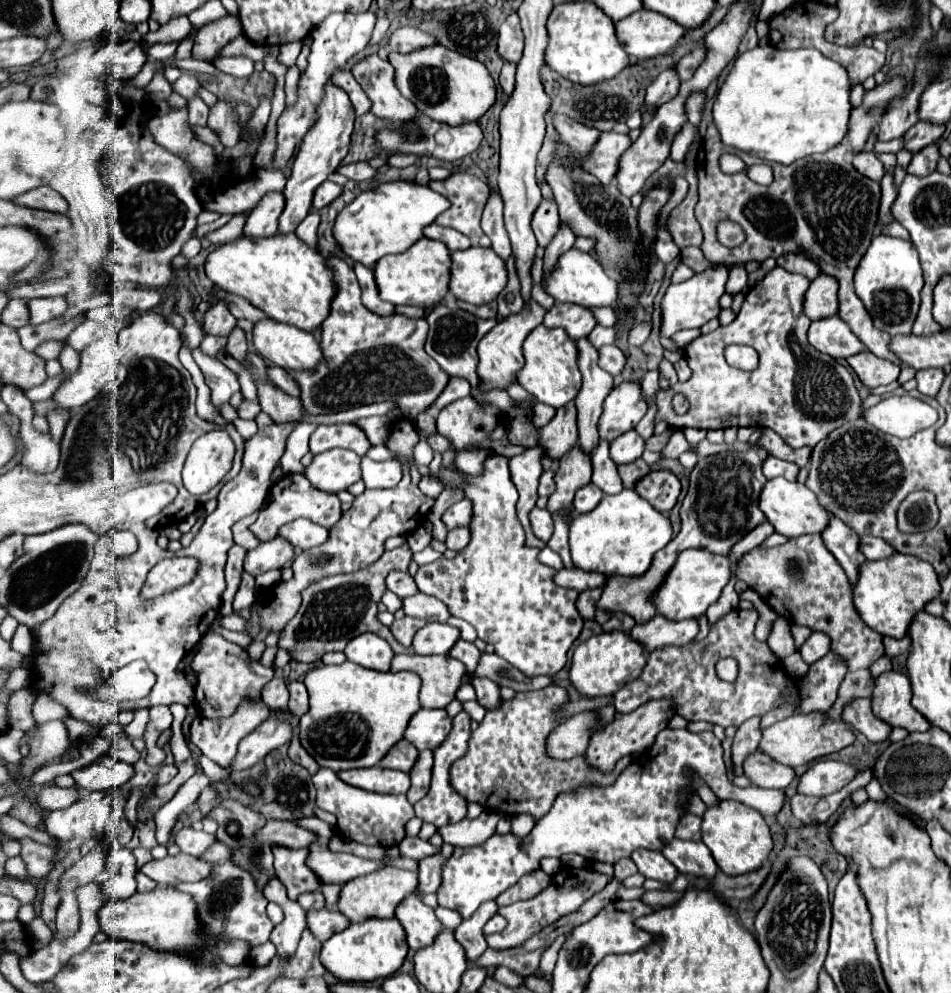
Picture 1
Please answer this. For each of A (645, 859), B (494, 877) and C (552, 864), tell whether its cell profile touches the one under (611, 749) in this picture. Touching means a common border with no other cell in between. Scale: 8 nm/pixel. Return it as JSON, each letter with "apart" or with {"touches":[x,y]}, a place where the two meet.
{"A":"apart","B":{"touches":[653,743]},"C":"apart"}

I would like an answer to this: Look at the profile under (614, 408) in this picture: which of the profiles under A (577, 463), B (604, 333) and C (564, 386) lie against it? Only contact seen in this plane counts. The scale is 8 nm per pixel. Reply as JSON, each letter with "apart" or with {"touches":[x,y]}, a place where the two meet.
{"A":"apart","B":"apart","C":"apart"}

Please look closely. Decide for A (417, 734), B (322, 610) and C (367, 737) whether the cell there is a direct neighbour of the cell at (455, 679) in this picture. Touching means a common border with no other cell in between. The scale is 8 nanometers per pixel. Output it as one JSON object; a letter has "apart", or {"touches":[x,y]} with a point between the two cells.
{"A":{"touches":[433,708]},"B":{"touches":[403,653]},"C":{"touches":[420,679]}}

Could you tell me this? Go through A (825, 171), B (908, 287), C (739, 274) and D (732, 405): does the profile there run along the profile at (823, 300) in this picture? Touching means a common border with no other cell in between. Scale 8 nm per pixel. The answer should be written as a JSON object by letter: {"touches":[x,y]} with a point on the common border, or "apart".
{"A":{"touches":[838,288]},"B":"apart","C":"apart","D":{"touches":[803,303]}}

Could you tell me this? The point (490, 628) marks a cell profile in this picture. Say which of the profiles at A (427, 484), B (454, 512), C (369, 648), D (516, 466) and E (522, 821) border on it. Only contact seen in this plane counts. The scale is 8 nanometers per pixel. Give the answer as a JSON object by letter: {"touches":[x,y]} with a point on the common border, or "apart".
{"A":{"touches":[440,480]},"B":{"touches":[472,509]},"C":"apart","D":{"touches":[515,508]},"E":"apart"}

